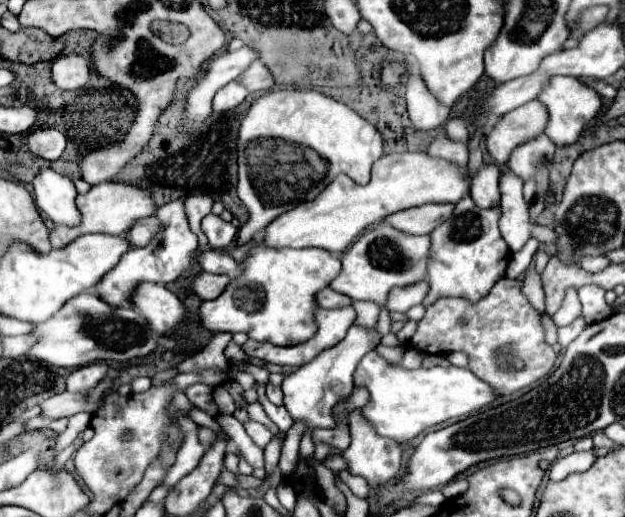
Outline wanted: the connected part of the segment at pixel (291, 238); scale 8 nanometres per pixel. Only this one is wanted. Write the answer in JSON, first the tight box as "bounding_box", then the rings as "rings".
{"bounding_box":[264,153,468,253],"rings":[[[426,153],[382,155],[372,167],[368,185],[356,185],[348,175],[338,175],[314,201],[300,203],[274,219],[264,229],[264,241],[268,247],[322,247],[330,253],[342,253],[368,225],[386,215],[426,203],[458,203],[468,187],[466,171],[444,159],[430,159]]]}

